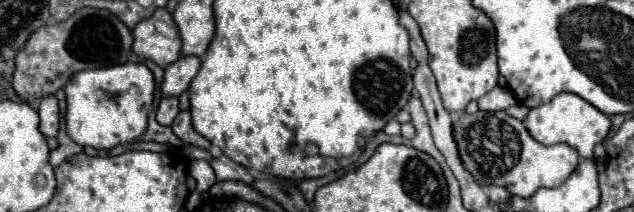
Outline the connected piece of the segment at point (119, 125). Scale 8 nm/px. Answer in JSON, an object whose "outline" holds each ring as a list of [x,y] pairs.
{"outline":[[[118,64],[108,68],[76,72],[66,84],[66,132],[80,146],[92,146],[96,150],[110,150],[118,144],[140,138],[148,128],[148,112],[152,108],[156,82],[152,72],[144,64]]]}

